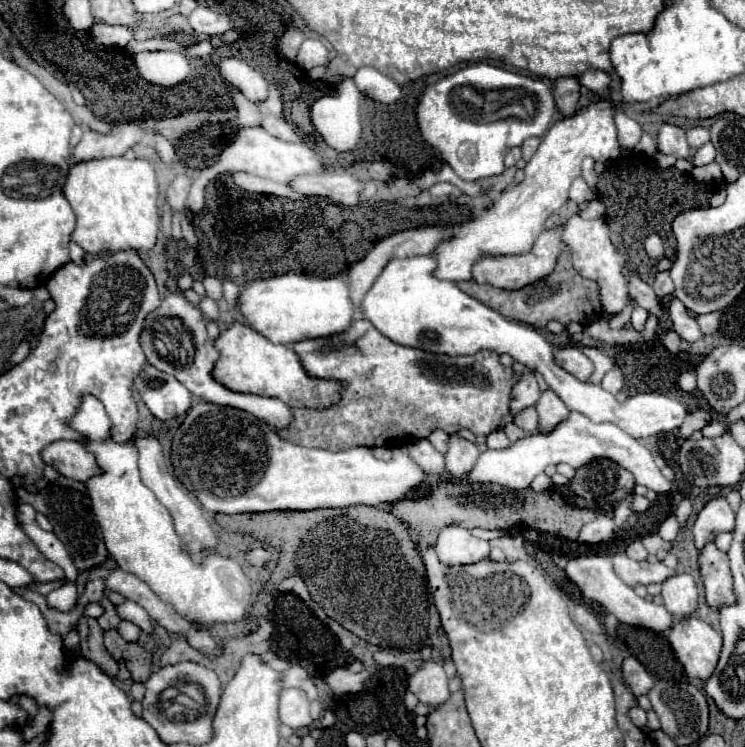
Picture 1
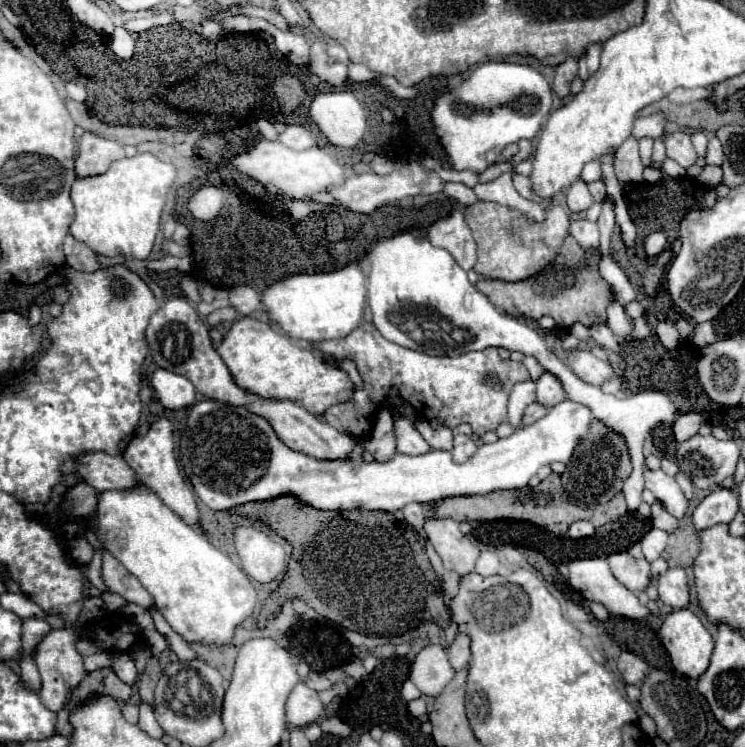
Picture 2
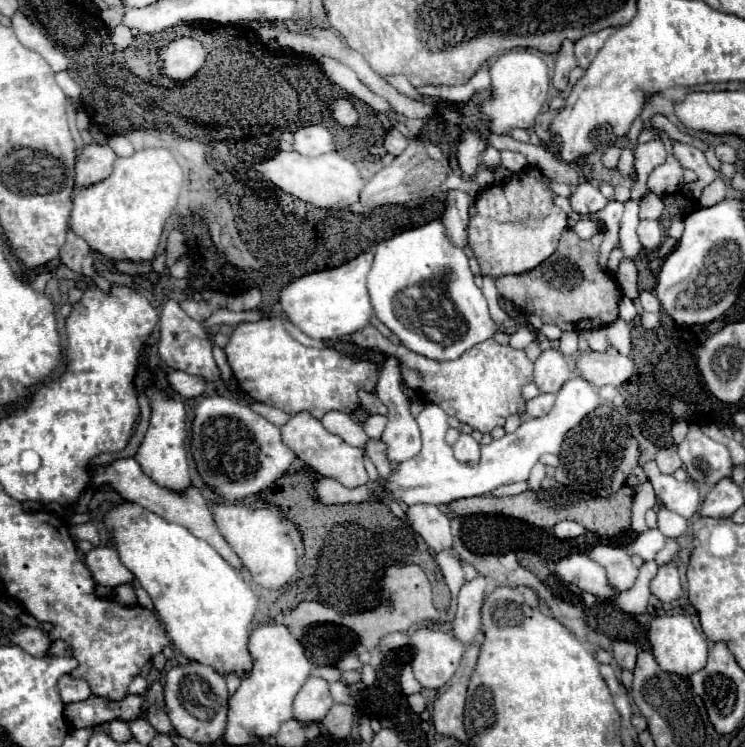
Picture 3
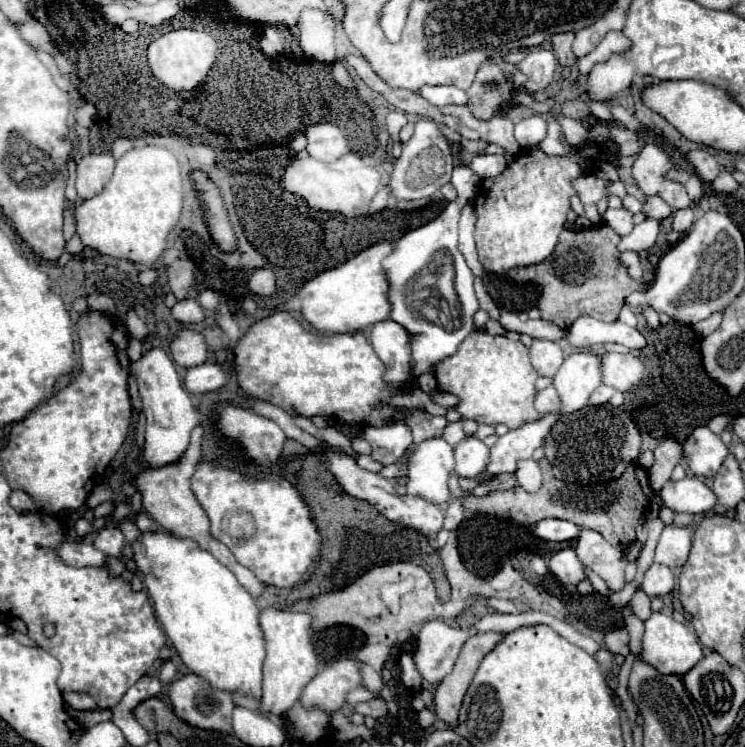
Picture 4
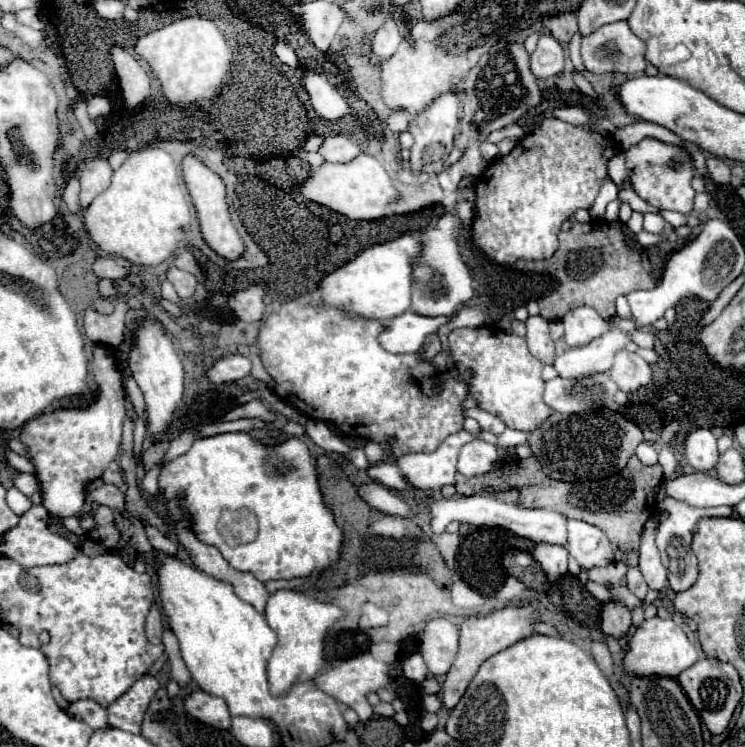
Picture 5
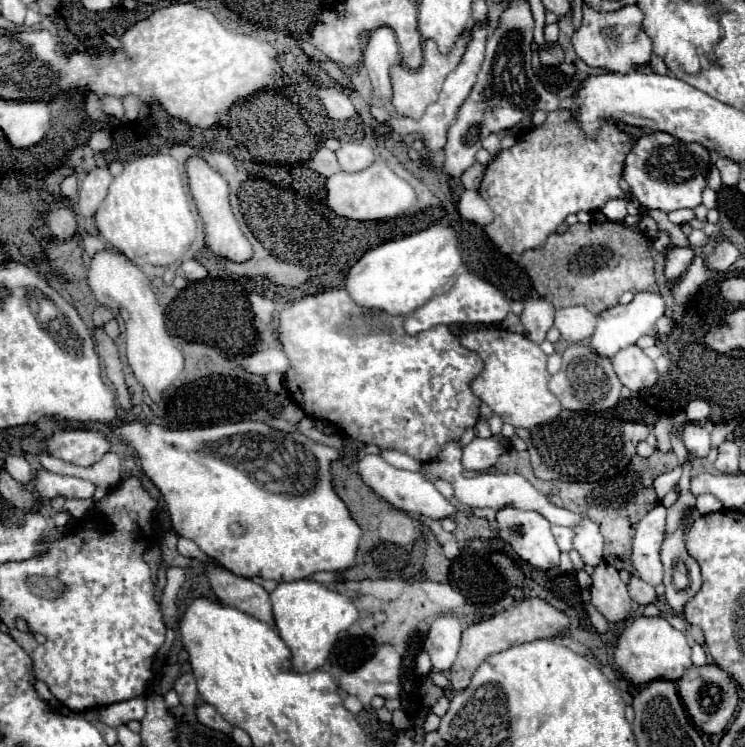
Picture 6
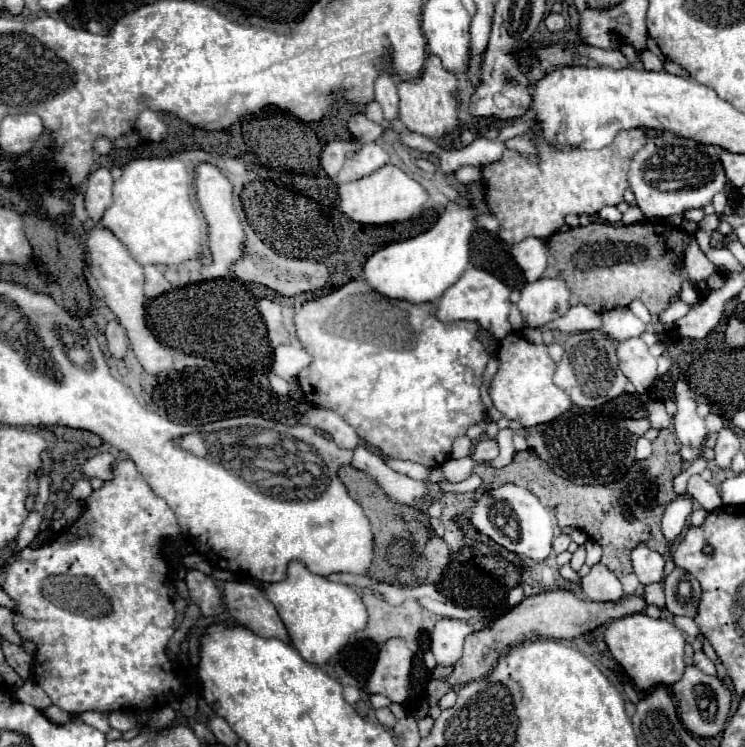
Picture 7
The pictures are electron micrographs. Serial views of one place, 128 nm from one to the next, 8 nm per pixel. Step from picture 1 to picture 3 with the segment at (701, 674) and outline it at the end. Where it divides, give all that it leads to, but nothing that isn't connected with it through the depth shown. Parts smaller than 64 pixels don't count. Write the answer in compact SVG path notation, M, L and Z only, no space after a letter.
M672 614L672 616L654 616L648 630L648 642L658 666L664 672L674 672L680 676L690 676L706 666L708 642L700 628L694 626L690 616L686 614Z

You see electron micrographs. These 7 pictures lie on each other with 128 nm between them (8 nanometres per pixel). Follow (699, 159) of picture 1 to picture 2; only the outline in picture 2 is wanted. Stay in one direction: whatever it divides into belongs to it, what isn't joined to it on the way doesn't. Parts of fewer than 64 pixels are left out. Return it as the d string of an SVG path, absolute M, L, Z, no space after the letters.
M708 134L708 138L710 138L710 144L708 144L708 156L706 156L706 162L708 162L708 164L722 164L724 152L722 152L720 140L718 140L714 134Z

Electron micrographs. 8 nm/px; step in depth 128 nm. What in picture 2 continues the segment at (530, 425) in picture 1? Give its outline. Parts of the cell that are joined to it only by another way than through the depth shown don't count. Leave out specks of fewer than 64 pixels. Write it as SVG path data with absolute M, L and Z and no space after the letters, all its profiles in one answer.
M532 402L532 404L526 408L526 412L524 412L524 420L522 420L522 424L524 424L524 426L534 424L534 422L540 420L548 410L550 410L550 408L544 406L544 404L540 404L540 402Z

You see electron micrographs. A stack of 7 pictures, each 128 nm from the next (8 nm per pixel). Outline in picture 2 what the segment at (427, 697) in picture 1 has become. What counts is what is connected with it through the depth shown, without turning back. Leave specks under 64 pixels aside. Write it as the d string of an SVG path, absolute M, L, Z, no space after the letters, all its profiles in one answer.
M442 644L424 646L410 672L410 680L418 686L418 690L426 696L438 696L446 684L454 678L454 670L448 662L448 652Z

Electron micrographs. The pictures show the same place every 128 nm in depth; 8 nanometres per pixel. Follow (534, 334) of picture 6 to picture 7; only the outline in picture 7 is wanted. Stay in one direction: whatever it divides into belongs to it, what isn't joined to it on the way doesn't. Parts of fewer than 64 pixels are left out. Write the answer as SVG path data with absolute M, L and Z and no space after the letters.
M540 278L520 290L518 308L528 326L538 328L566 314L570 308L570 290L560 278Z

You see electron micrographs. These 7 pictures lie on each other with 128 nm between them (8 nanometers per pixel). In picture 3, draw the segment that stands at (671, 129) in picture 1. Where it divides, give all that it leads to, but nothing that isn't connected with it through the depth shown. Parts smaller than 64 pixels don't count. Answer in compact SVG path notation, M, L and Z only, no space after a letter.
M674 142L674 156L678 158L678 162L680 162L684 168L690 168L690 170L694 170L694 172L698 174L698 180L696 180L694 184L688 184L688 186L684 188L684 194L686 194L688 198L698 200L700 194L702 194L702 190L704 190L710 182L714 182L718 174L710 168L710 164L706 162L706 156L704 156L698 148L694 148L694 146L690 146L690 144Z

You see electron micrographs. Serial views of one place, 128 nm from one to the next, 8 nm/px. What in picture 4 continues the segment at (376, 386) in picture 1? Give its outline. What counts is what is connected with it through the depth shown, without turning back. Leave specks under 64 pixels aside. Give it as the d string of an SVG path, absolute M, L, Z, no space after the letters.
M474 330L458 346L456 354L434 366L434 374L436 372L438 388L460 398L456 410L464 418L490 426L506 424L512 430L542 418L542 414L534 408L534 384L538 380L538 372L532 368L528 348L520 340L508 340L506 336L492 336L486 330Z

